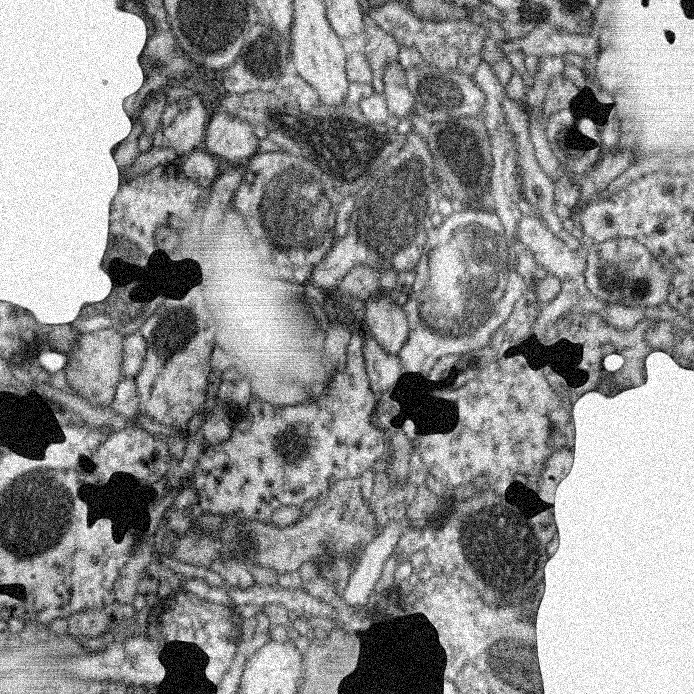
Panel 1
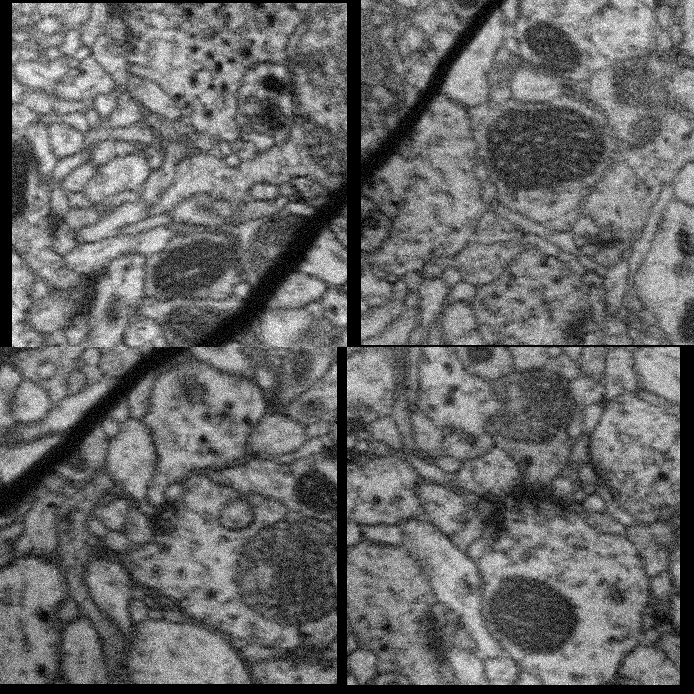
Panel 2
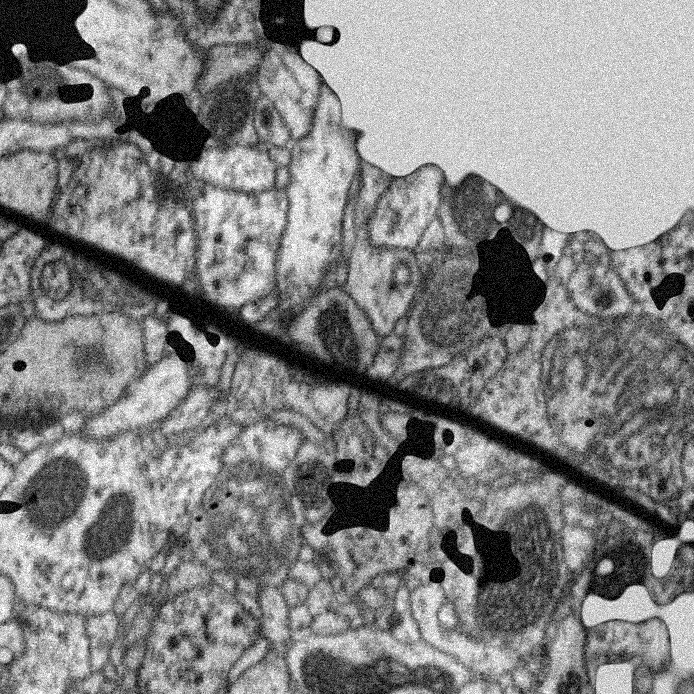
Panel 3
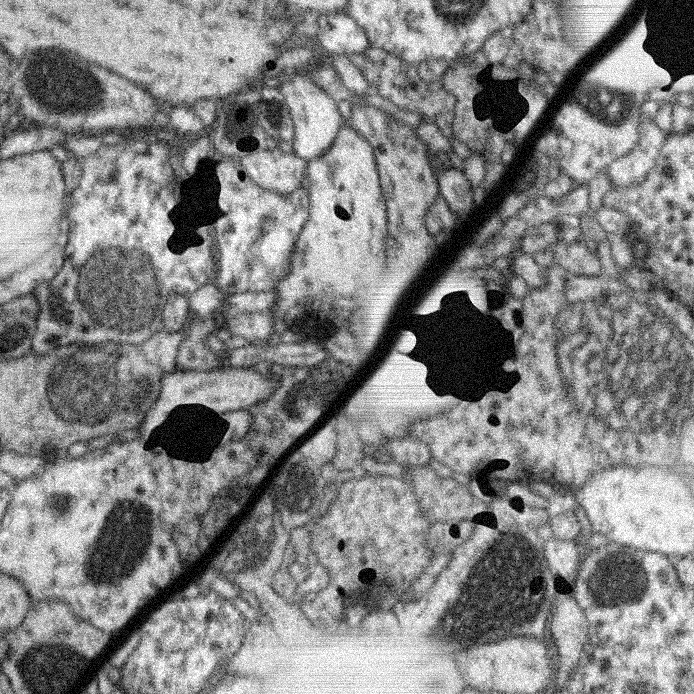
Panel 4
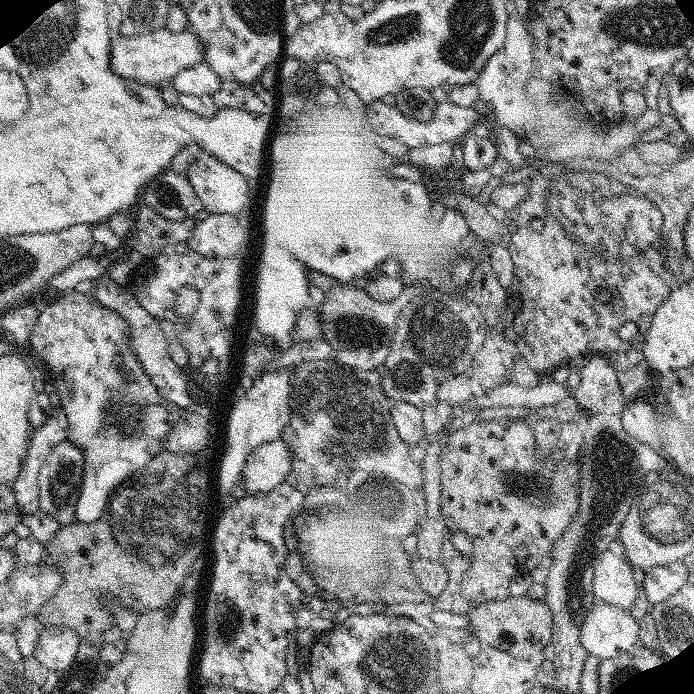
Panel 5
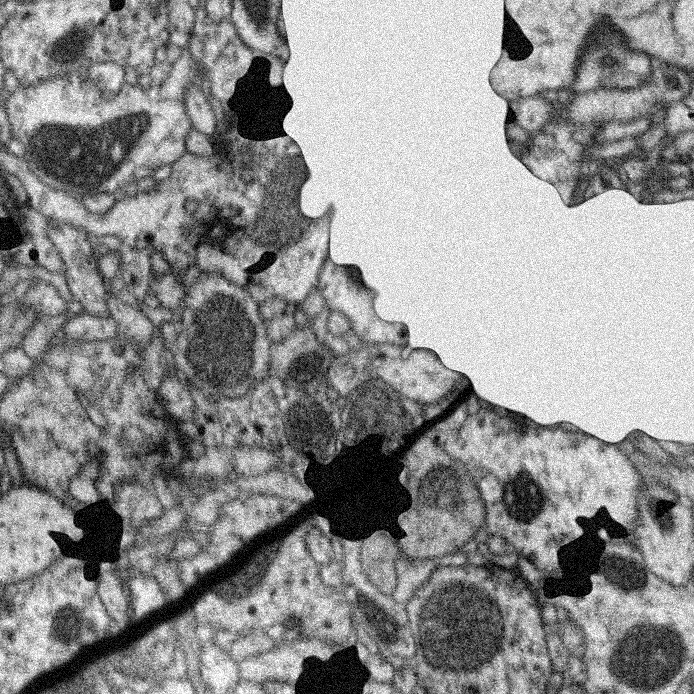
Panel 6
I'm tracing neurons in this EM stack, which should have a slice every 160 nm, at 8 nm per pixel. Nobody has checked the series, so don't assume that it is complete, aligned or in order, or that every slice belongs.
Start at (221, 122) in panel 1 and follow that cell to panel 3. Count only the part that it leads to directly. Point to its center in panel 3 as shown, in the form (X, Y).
(239, 168)

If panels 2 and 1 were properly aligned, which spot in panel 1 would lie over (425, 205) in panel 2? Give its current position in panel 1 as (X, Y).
(460, 442)

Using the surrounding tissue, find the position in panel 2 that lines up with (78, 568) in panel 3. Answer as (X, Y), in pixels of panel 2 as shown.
(594, 576)

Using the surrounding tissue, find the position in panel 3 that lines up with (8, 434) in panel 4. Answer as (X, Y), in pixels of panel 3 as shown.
(12, 415)

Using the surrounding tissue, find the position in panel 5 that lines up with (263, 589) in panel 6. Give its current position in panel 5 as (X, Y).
(536, 532)

